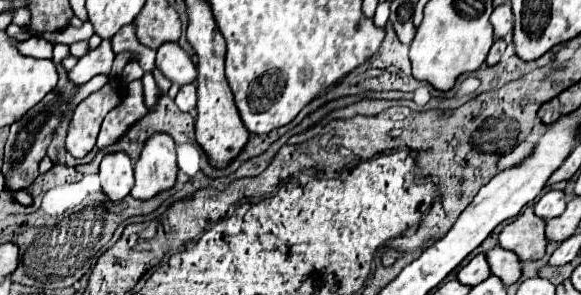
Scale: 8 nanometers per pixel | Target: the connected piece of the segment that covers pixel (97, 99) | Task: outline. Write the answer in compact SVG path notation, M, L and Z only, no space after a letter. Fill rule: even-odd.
M108 81L102 89L84 99L72 113L66 135L66 151L76 159L86 157L96 145L96 137L106 113L118 107L120 103L122 103L120 81Z

